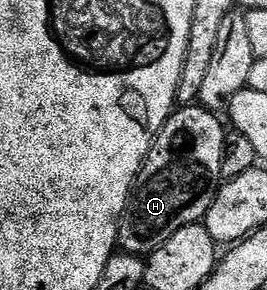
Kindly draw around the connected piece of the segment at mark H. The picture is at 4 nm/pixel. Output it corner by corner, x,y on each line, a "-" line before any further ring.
202,105
176,108
151,144
151,150
131,194
123,218
119,220
118,248
125,253
150,255
181,227
200,224
206,218
216,191
224,180
221,159
225,155
228,130
216,114

